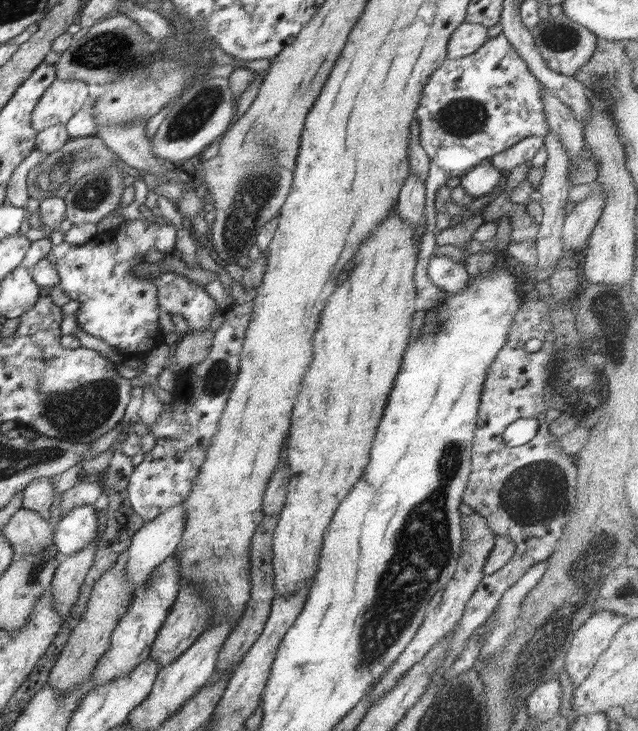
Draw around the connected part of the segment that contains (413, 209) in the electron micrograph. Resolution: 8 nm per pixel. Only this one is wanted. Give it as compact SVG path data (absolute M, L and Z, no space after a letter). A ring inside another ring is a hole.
M409 169L409 177L405 180L397 200L397 213L404 222L411 226L419 226L421 216L425 213L425 183L417 174Z

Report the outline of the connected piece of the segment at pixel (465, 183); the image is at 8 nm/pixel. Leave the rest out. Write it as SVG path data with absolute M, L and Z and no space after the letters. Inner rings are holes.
M487 159L481 161L470 172L465 172L461 176L460 186L475 199L496 190L498 182L500 182L500 170L494 168Z

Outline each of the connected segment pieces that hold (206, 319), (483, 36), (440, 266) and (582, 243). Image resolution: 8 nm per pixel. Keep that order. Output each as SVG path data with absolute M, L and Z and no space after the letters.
M171 271L150 275L156 286L158 304L170 314L179 314L188 324L186 334L210 327L218 305L204 286L196 286L188 277Z
M464 22L450 36L447 59L474 55L488 40L487 29L480 24Z
M432 255L427 267L429 280L447 292L454 294L462 292L471 281L465 265L465 263L455 263L444 255Z
M594 183L590 195L576 203L574 209L565 216L561 232L561 247L565 253L574 253L586 246L601 217L604 205L605 194L599 188L599 184Z

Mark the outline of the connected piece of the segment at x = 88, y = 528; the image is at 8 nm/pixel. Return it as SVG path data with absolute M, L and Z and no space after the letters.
M94 506L72 509L53 526L53 545L60 558L72 556L98 535L98 516Z

